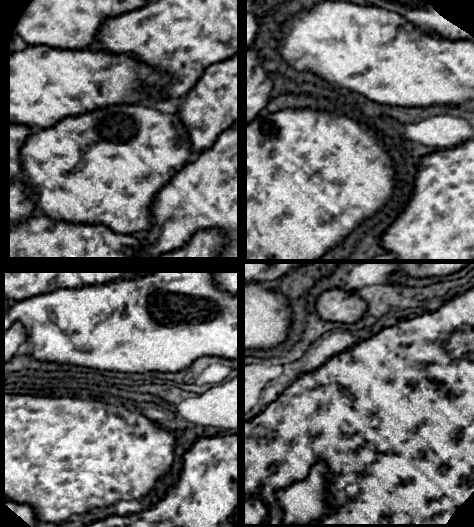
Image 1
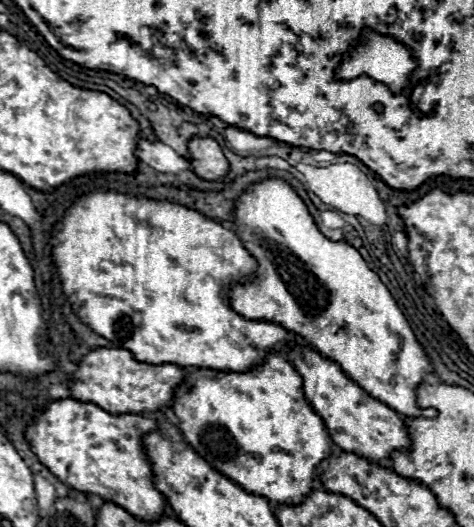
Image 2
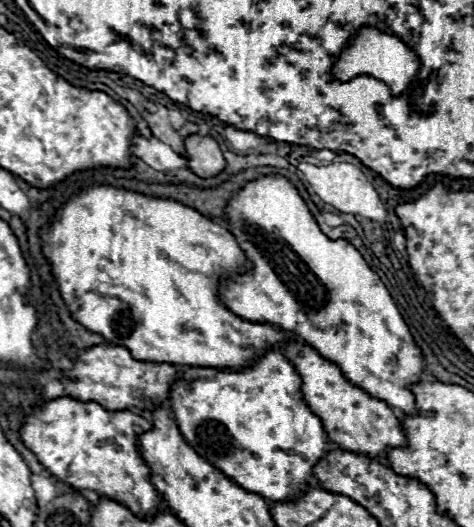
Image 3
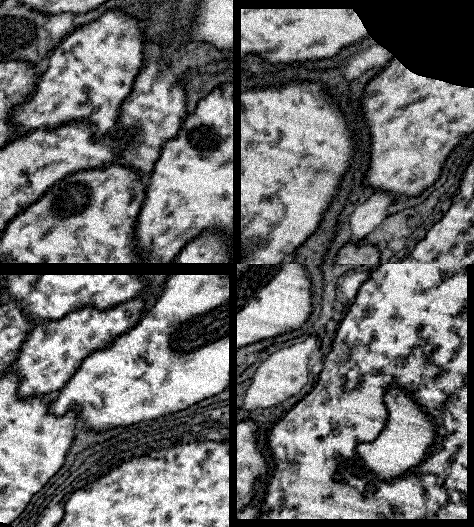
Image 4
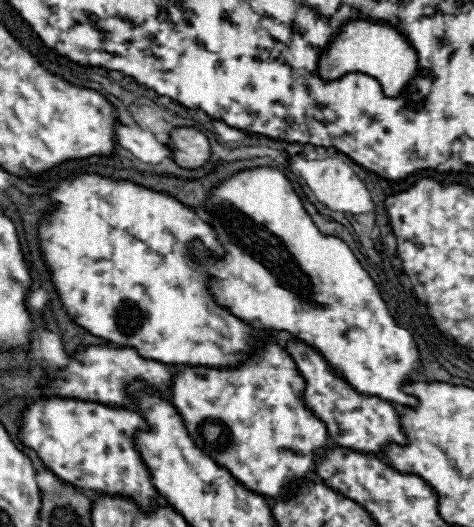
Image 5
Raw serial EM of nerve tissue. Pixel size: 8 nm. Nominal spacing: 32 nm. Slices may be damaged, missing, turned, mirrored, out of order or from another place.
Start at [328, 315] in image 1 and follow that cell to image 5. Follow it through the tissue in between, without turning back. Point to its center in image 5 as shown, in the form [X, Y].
[190, 148]

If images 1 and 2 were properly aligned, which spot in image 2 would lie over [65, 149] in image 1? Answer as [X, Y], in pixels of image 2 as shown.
[272, 472]

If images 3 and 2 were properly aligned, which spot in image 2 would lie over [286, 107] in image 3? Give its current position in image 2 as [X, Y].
[286, 107]

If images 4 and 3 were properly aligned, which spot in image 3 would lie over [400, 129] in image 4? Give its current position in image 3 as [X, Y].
[62, 139]

